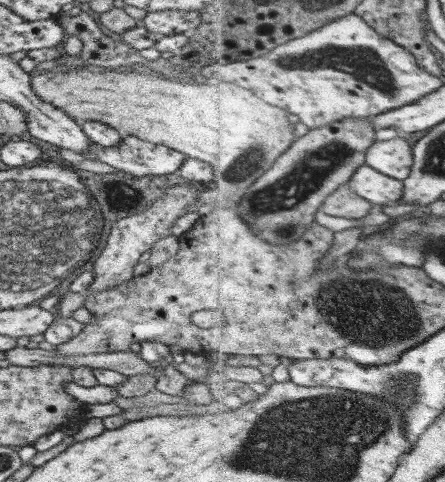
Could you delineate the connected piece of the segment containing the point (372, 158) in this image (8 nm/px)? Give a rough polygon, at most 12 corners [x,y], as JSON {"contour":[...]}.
{"contour":[[404,136],[376,142],[368,166],[406,180],[415,146]]}

